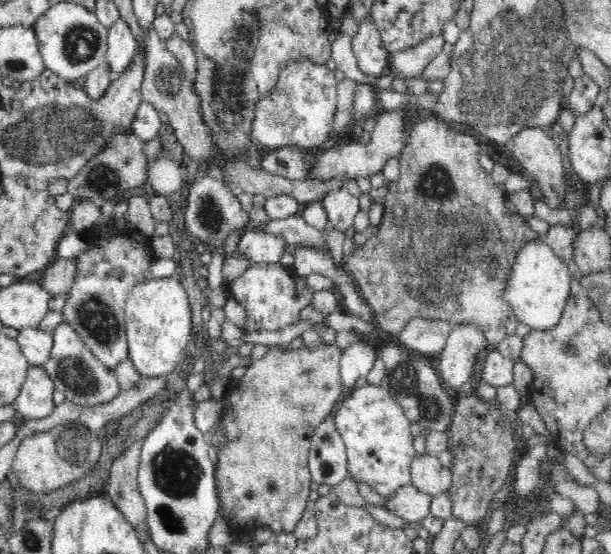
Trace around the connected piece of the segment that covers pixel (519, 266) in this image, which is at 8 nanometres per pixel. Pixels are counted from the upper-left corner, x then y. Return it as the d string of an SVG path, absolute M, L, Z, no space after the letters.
M530 240L524 246L520 246L520 250L516 252L516 257L513 259L513 264L510 266L509 279L505 285L503 297L509 304L511 313L514 314L518 322L528 324L531 330L548 330L558 323L566 300L570 296L570 269L567 264L548 246L544 240Z

